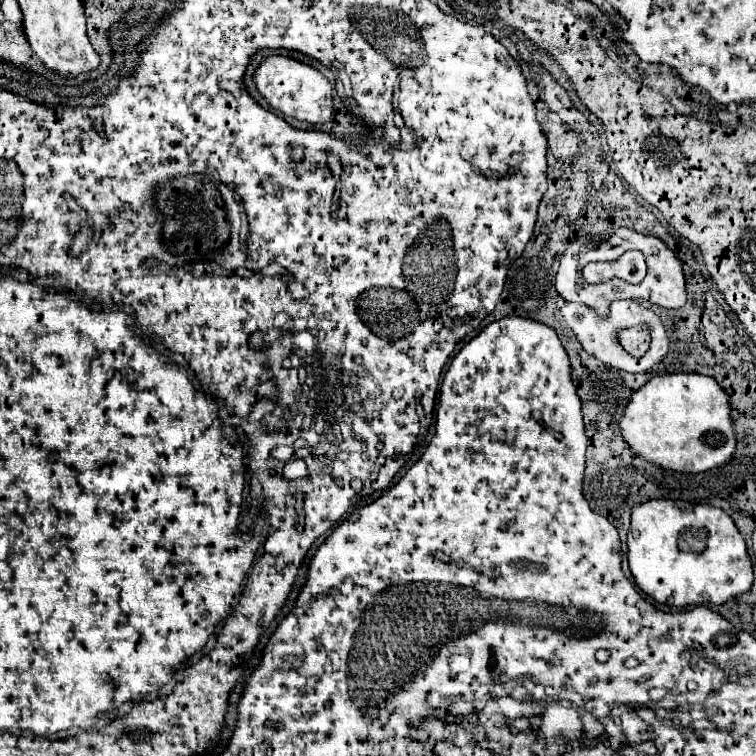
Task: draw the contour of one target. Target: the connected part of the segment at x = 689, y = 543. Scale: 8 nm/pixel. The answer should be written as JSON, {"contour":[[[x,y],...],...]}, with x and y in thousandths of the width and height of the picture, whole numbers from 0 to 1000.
{"contour":[[[856,661],[835,675],[835,698],[829,706],[832,754],[843,775],[869,799],[906,804],[917,799],[959,799],[978,786],[991,783],[996,772],[993,735],[967,683],[938,667],[911,667],[888,661]]]}

